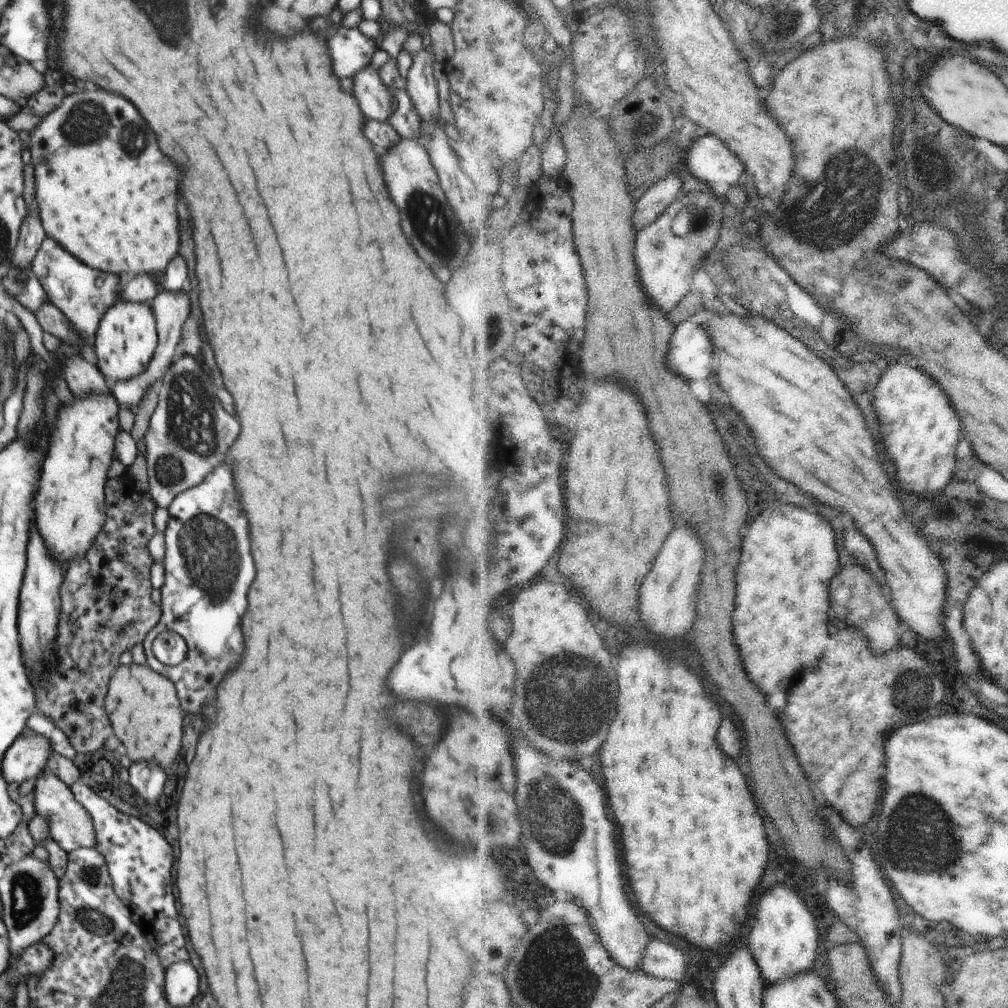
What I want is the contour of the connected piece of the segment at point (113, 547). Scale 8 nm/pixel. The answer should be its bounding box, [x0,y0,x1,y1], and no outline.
[29,477,161,754]

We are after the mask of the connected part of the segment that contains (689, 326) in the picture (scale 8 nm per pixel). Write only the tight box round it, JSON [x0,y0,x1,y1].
[670,320,712,380]

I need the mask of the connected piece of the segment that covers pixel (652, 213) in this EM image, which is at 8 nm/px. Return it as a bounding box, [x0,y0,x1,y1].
[634,174,684,234]

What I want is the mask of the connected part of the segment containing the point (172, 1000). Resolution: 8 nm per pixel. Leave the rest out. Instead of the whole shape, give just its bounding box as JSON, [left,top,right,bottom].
[165,962,198,1007]

